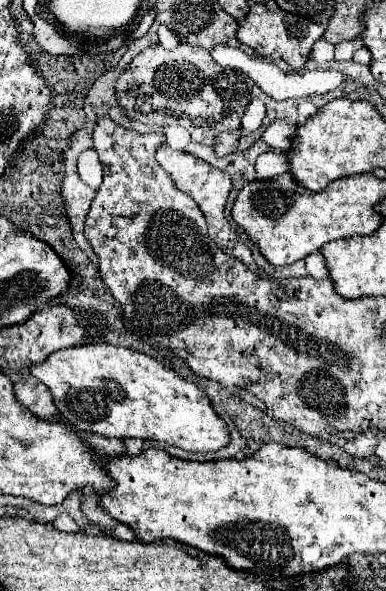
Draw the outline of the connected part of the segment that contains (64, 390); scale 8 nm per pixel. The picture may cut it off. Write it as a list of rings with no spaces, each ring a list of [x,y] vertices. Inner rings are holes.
[[[84,344],[68,350],[58,350],[46,358],[44,364],[32,366],[32,376],[46,384],[56,400],[56,406],[66,420],[82,432],[114,436],[114,438],[142,438],[174,444],[190,452],[216,452],[230,444],[230,430],[224,420],[214,412],[206,392],[190,380],[178,376],[172,368],[162,366],[158,360],[112,344]]]

